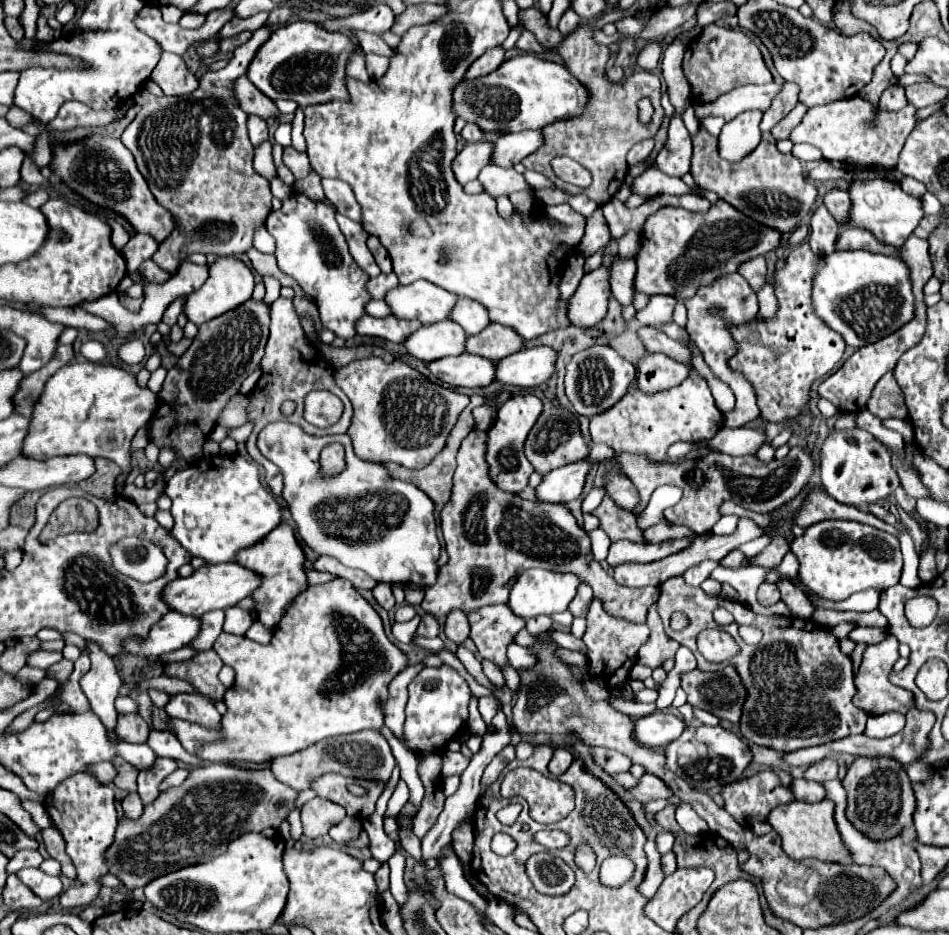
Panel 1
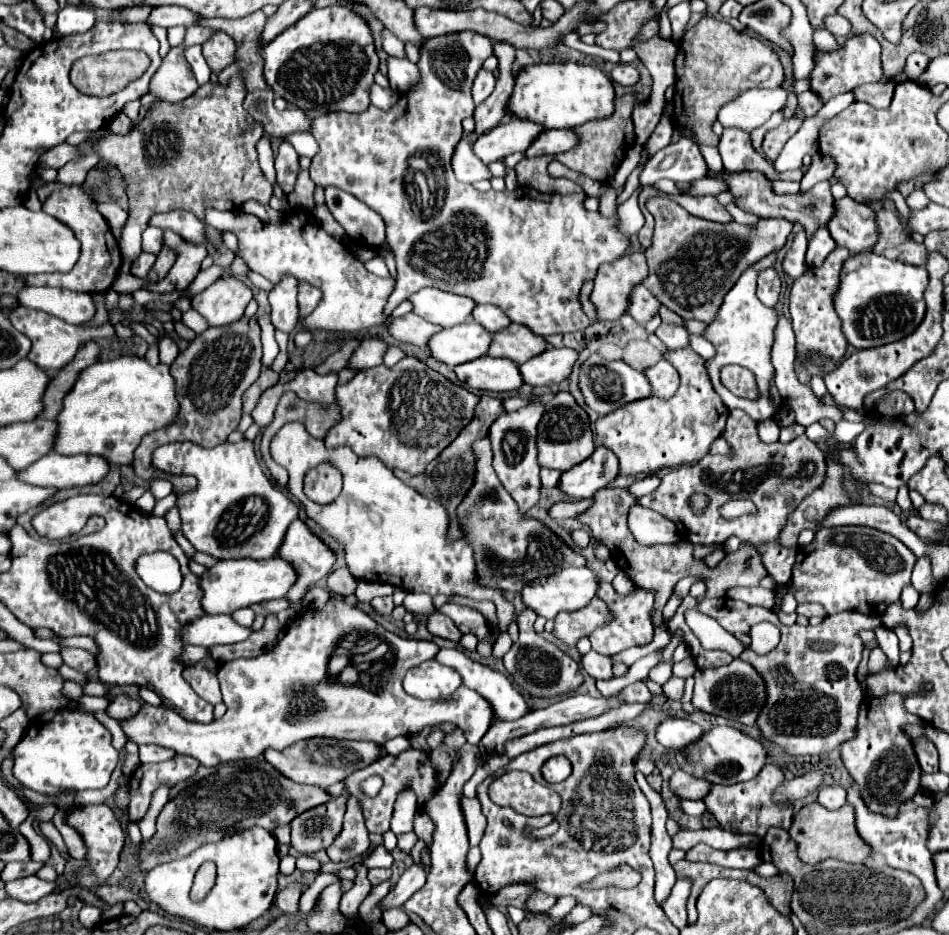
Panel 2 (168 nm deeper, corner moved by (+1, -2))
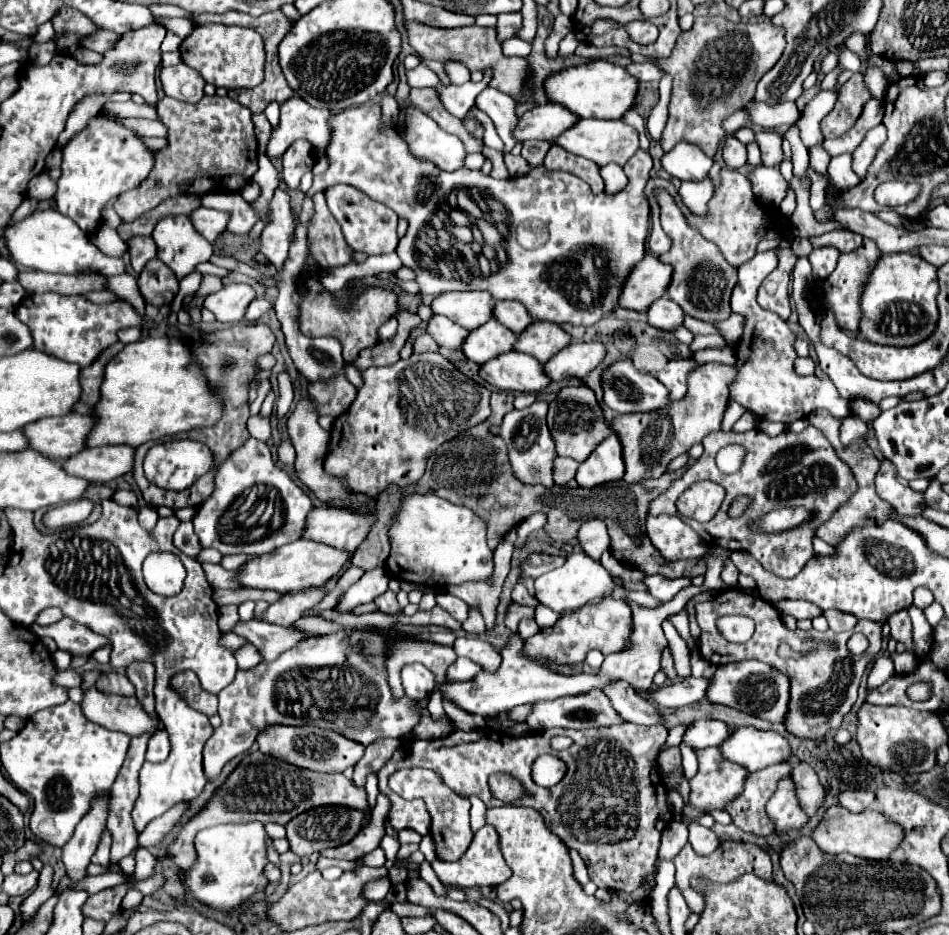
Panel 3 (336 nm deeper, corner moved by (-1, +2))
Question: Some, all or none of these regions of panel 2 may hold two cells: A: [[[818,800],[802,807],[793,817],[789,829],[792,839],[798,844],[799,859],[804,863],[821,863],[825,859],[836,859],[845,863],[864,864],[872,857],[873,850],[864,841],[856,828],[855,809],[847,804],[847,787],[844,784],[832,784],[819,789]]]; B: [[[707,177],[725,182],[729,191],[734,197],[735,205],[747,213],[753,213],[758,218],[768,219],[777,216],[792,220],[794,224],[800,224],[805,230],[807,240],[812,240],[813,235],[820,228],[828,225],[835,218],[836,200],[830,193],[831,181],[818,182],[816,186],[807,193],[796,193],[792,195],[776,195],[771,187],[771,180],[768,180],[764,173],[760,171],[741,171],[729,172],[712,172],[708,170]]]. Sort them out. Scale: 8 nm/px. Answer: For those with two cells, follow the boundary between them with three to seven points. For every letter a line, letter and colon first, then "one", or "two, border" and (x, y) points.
A: two, border (816, 802), (831, 809), (838, 809), (847, 804)
B: one

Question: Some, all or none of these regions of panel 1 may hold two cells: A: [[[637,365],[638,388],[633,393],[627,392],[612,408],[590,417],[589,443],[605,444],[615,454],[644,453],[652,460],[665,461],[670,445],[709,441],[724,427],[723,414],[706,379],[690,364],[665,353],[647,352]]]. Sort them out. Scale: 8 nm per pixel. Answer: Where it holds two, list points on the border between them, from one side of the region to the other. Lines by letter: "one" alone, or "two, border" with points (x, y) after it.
A: two, border (691, 367), (689, 373), (676, 385), (656, 392), (645, 392), (637, 388)

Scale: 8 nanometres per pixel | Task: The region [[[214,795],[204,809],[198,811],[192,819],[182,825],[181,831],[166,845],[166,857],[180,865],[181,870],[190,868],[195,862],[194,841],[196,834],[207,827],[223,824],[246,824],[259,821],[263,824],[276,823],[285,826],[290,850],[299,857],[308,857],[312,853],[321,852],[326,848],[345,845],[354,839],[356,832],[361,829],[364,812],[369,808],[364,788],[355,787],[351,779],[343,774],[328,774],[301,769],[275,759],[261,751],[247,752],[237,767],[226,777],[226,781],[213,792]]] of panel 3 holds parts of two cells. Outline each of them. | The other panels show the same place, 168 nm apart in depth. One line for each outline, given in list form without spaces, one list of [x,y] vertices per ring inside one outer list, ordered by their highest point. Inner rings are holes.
[[[261,751],[247,752],[226,781],[213,792],[204,809],[182,825],[181,831],[166,845],[166,857],[180,865],[181,870],[195,862],[194,841],[196,834],[207,827],[223,824],[246,824],[259,821],[285,826],[294,817],[314,807],[343,805],[365,811],[369,808],[364,788],[355,787],[343,774],[328,774],[301,769],[275,759]]]
[[[343,805],[314,807],[314,809],[305,811],[285,825],[290,850],[299,857],[308,857],[326,848],[345,845],[354,839],[356,832],[361,829],[362,819],[360,817],[364,816],[362,811]]]

